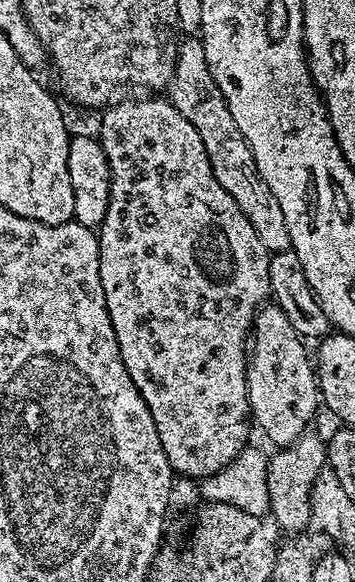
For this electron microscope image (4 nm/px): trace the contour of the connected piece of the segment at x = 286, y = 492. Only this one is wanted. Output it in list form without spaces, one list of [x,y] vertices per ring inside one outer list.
[[[314,432],[303,434],[290,447],[283,447],[272,454],[268,461],[267,491],[270,492],[270,514],[277,524],[288,530],[286,532],[303,531],[310,522],[310,494],[317,477],[325,469],[327,463],[327,445],[314,435]]]

